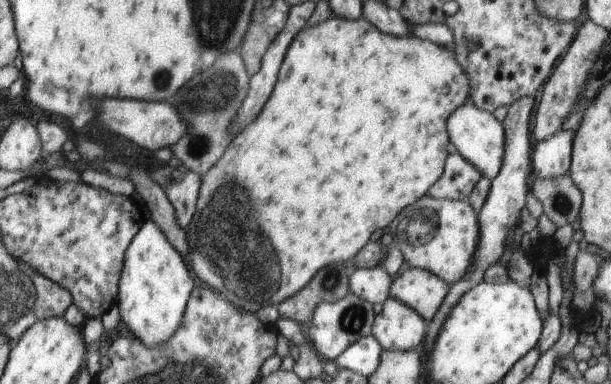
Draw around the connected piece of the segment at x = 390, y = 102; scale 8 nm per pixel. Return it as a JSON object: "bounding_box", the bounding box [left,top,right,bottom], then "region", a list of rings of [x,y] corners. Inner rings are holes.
{"bounding_box":[186,16,470,314],"region":[[[331,16],[325,22],[316,24],[315,26],[307,26],[300,30],[298,35],[292,40],[286,52],[282,67],[278,72],[278,79],[275,83],[273,92],[270,94],[268,101],[264,104],[261,112],[255,117],[252,123],[244,126],[239,133],[234,136],[234,139],[225,149],[223,156],[203,175],[200,191],[198,192],[198,201],[196,202],[196,211],[193,215],[191,224],[186,228],[188,234],[188,245],[190,250],[190,262],[188,264],[191,272],[198,282],[206,282],[209,286],[213,286],[217,293],[220,293],[229,302],[236,304],[237,308],[243,308],[245,311],[255,314],[261,308],[267,306],[280,305],[281,302],[287,300],[290,296],[297,294],[309,281],[327,264],[335,264],[335,262],[345,262],[351,260],[369,241],[369,236],[375,230],[383,230],[389,223],[395,220],[395,216],[404,208],[412,205],[416,200],[419,200],[423,195],[428,194],[428,190],[441,178],[444,171],[444,164],[449,152],[452,150],[450,138],[447,130],[447,118],[455,112],[461,105],[464,105],[470,98],[470,78],[465,72],[465,69],[459,64],[456,59],[456,54],[451,49],[438,45],[436,42],[419,38],[415,35],[399,36],[381,32],[374,24],[371,24],[363,17],[351,19],[343,19],[341,17]]]}

